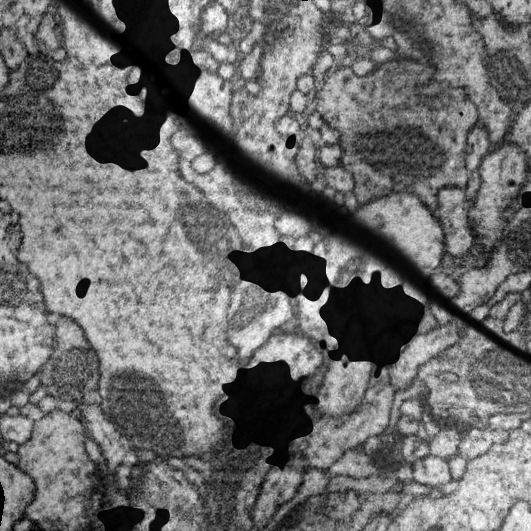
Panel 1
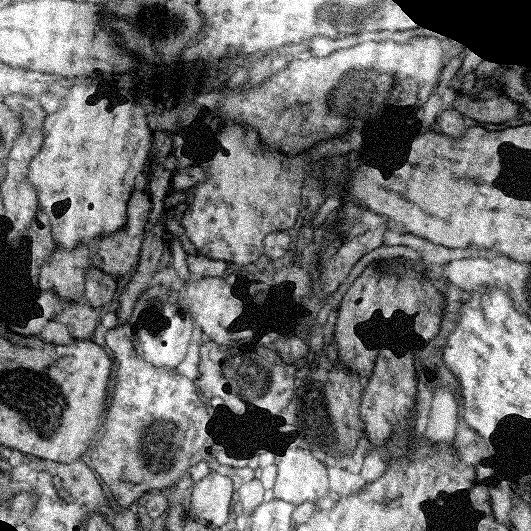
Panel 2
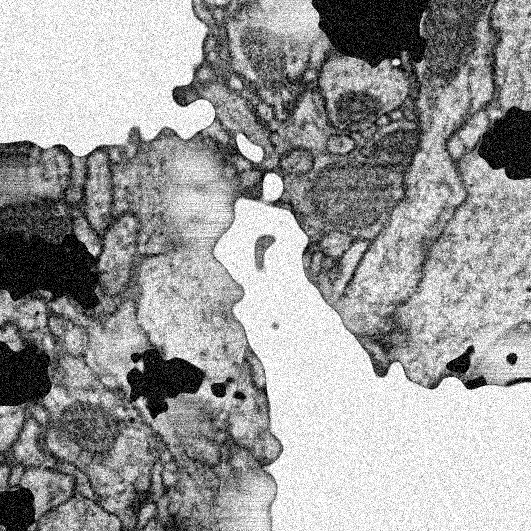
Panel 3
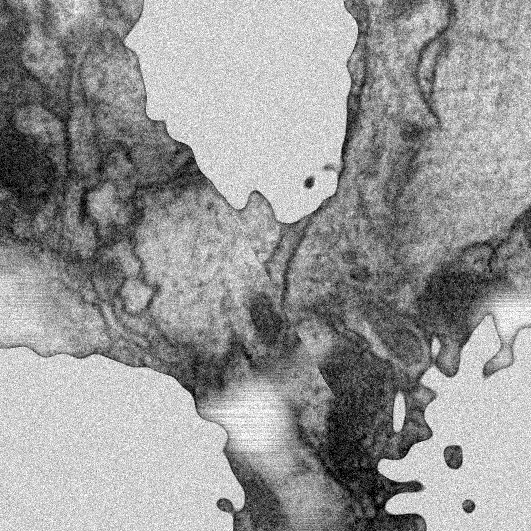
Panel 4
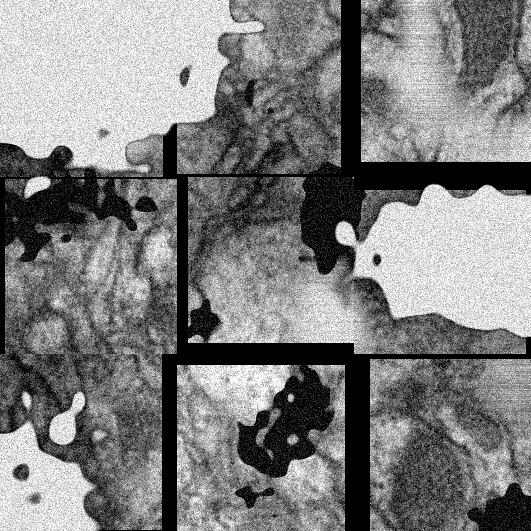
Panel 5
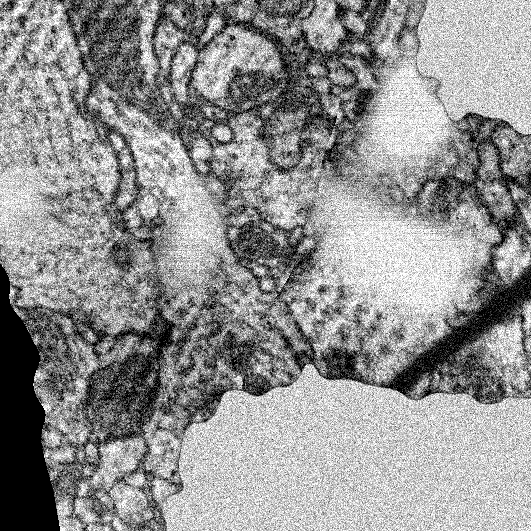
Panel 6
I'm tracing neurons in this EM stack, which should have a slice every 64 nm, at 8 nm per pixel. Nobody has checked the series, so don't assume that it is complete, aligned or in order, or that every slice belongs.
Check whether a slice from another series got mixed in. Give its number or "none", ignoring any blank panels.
2

